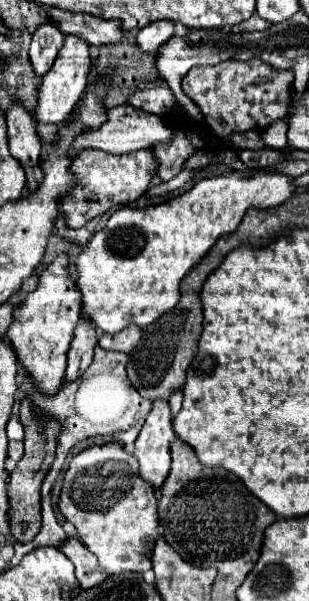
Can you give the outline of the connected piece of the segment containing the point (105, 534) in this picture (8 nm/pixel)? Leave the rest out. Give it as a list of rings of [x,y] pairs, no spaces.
[[[103,443],[93,445],[81,453],[77,453],[63,477],[63,489],[59,495],[59,511],[61,515],[75,525],[79,541],[99,559],[99,565],[105,573],[145,573],[151,569],[151,557],[155,541],[159,539],[159,521],[157,521],[157,499],[155,489],[147,485],[139,477],[139,463],[133,455],[129,455],[119,443]]]

